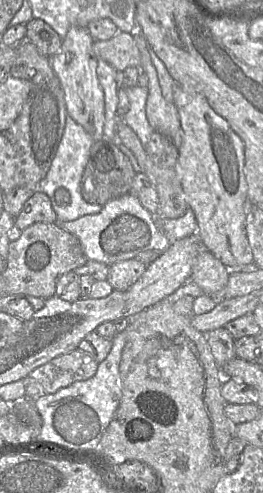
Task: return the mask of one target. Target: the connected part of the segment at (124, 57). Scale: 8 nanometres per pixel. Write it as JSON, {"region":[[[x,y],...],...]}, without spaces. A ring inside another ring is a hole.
{"region":[[[118,31],[111,39],[94,41],[93,52],[117,71],[140,66],[140,52],[131,33]]]}

